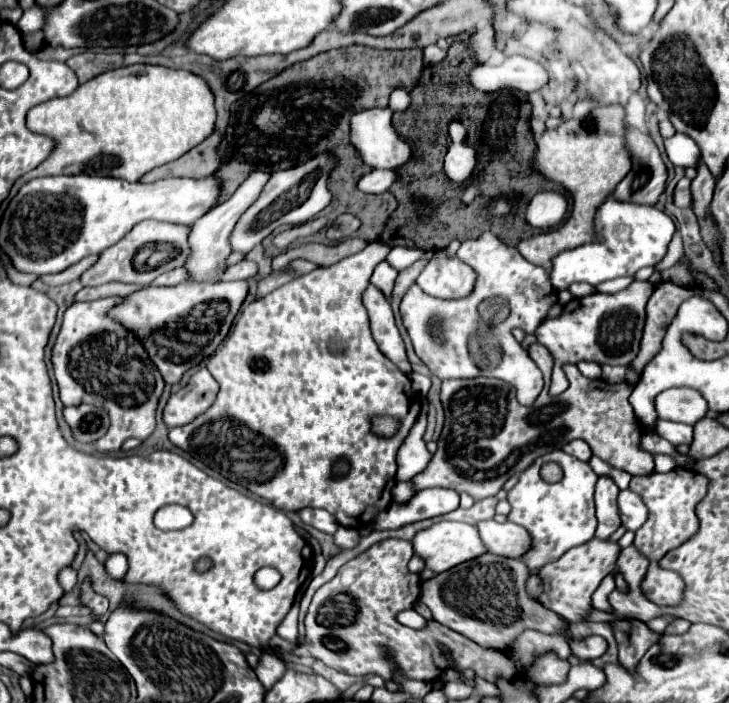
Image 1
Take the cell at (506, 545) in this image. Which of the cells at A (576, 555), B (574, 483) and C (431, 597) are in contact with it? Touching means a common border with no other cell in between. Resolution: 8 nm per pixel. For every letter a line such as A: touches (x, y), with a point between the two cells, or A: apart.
A: apart
B: touches (527, 533)
C: touches (502, 555)

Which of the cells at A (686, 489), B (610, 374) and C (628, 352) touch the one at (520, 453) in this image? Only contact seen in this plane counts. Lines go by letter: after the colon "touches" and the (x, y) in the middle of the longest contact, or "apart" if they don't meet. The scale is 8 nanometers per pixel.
A: touches (644, 475)
B: touches (610, 381)
C: touches (552, 369)

